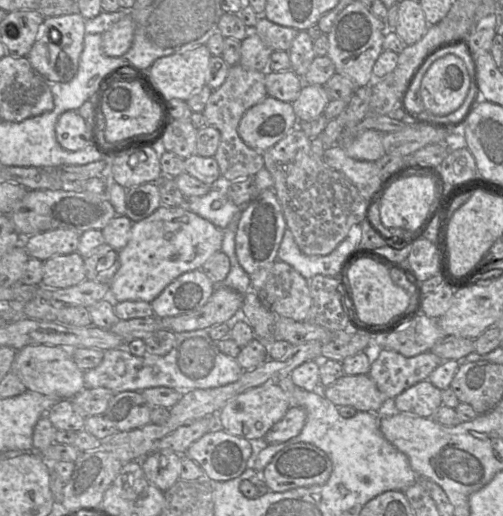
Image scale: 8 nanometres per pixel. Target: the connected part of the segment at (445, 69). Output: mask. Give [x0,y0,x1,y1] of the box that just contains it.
[420,54,470,116]

